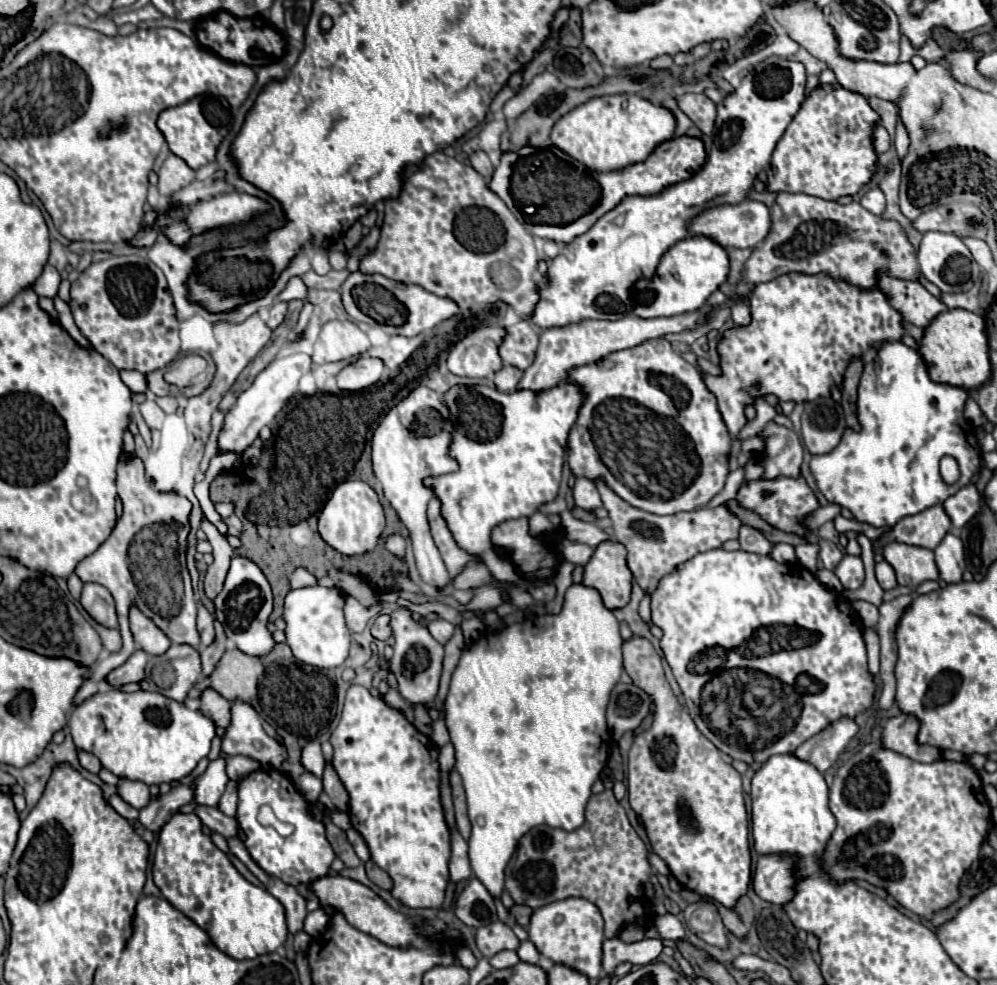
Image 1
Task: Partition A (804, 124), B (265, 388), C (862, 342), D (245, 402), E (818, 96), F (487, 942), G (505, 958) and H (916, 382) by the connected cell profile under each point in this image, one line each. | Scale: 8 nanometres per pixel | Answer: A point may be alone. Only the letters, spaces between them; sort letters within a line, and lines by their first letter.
A E
B D
C
F
G
H

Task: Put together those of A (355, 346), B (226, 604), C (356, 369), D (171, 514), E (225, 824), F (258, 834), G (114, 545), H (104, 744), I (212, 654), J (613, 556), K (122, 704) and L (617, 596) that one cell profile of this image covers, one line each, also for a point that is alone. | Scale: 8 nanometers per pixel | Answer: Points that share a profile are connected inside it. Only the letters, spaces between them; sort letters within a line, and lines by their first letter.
A
B
C
D G
E
F
H K
I
J L

